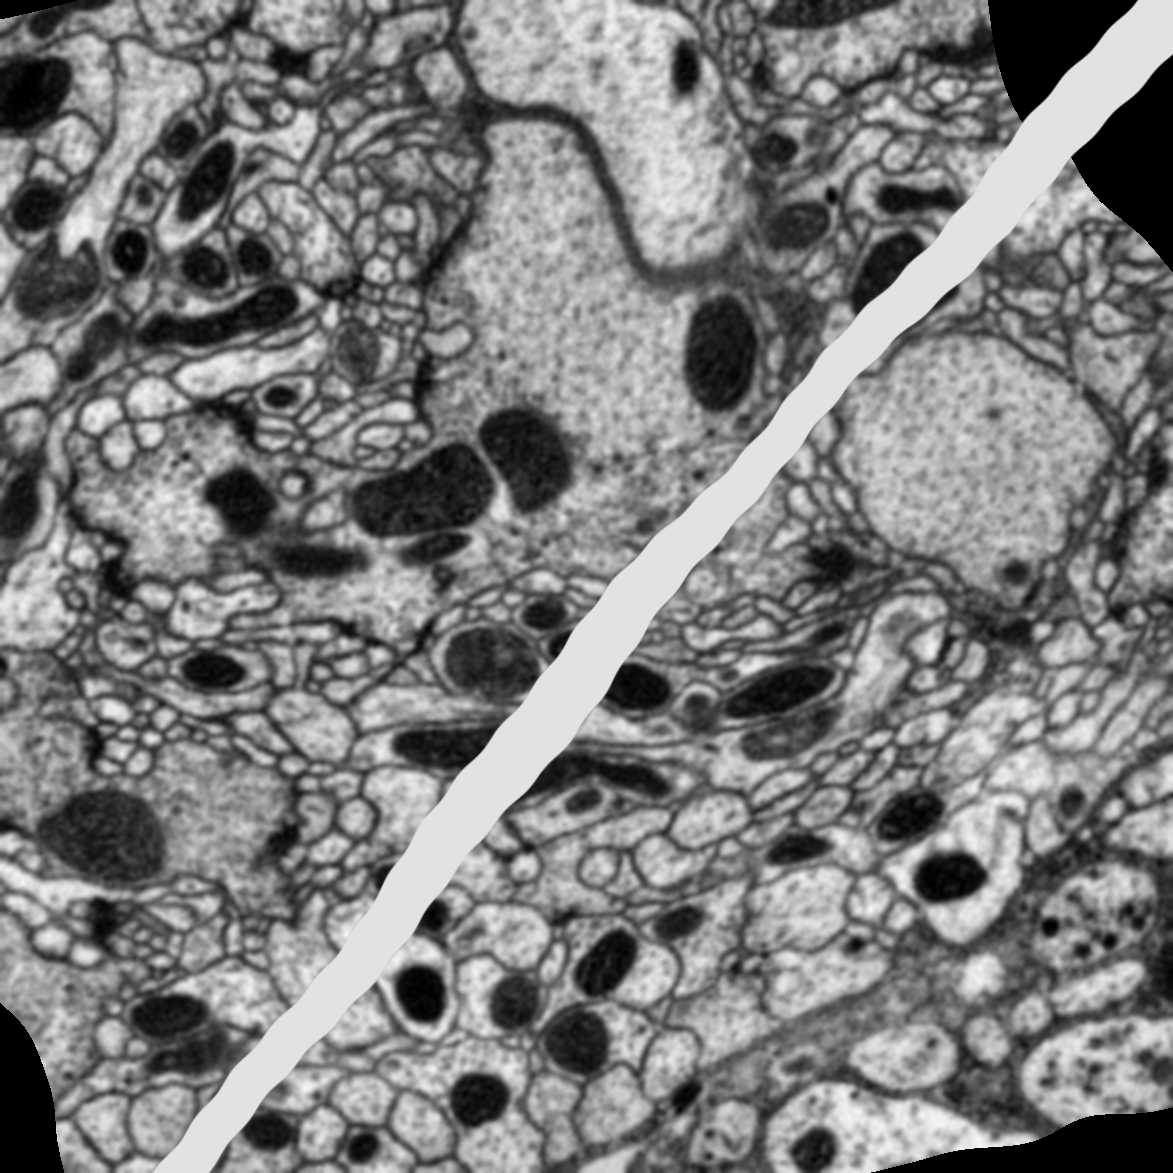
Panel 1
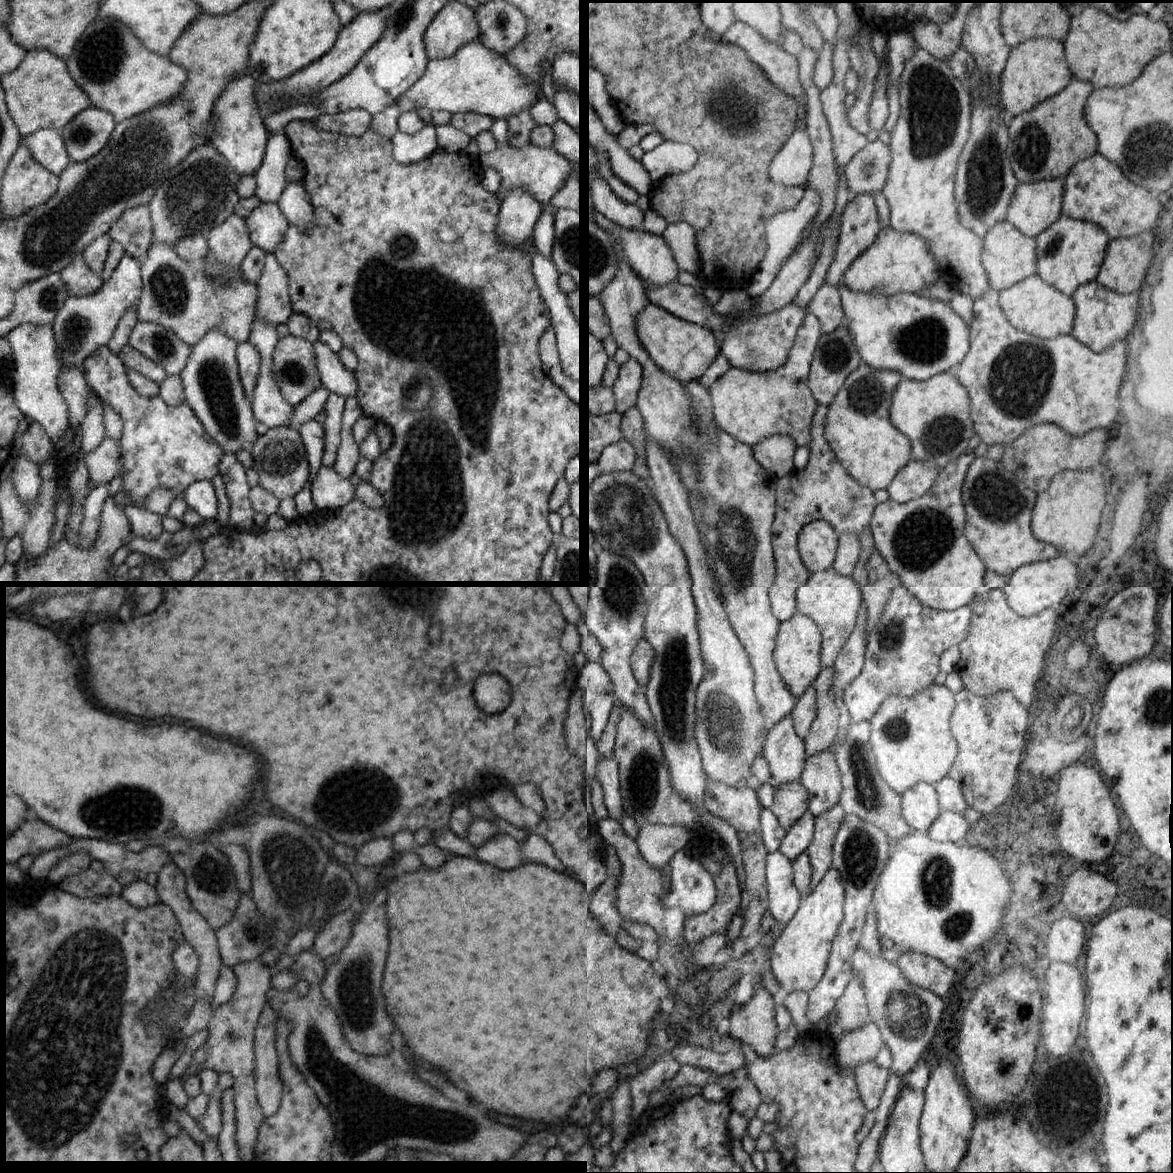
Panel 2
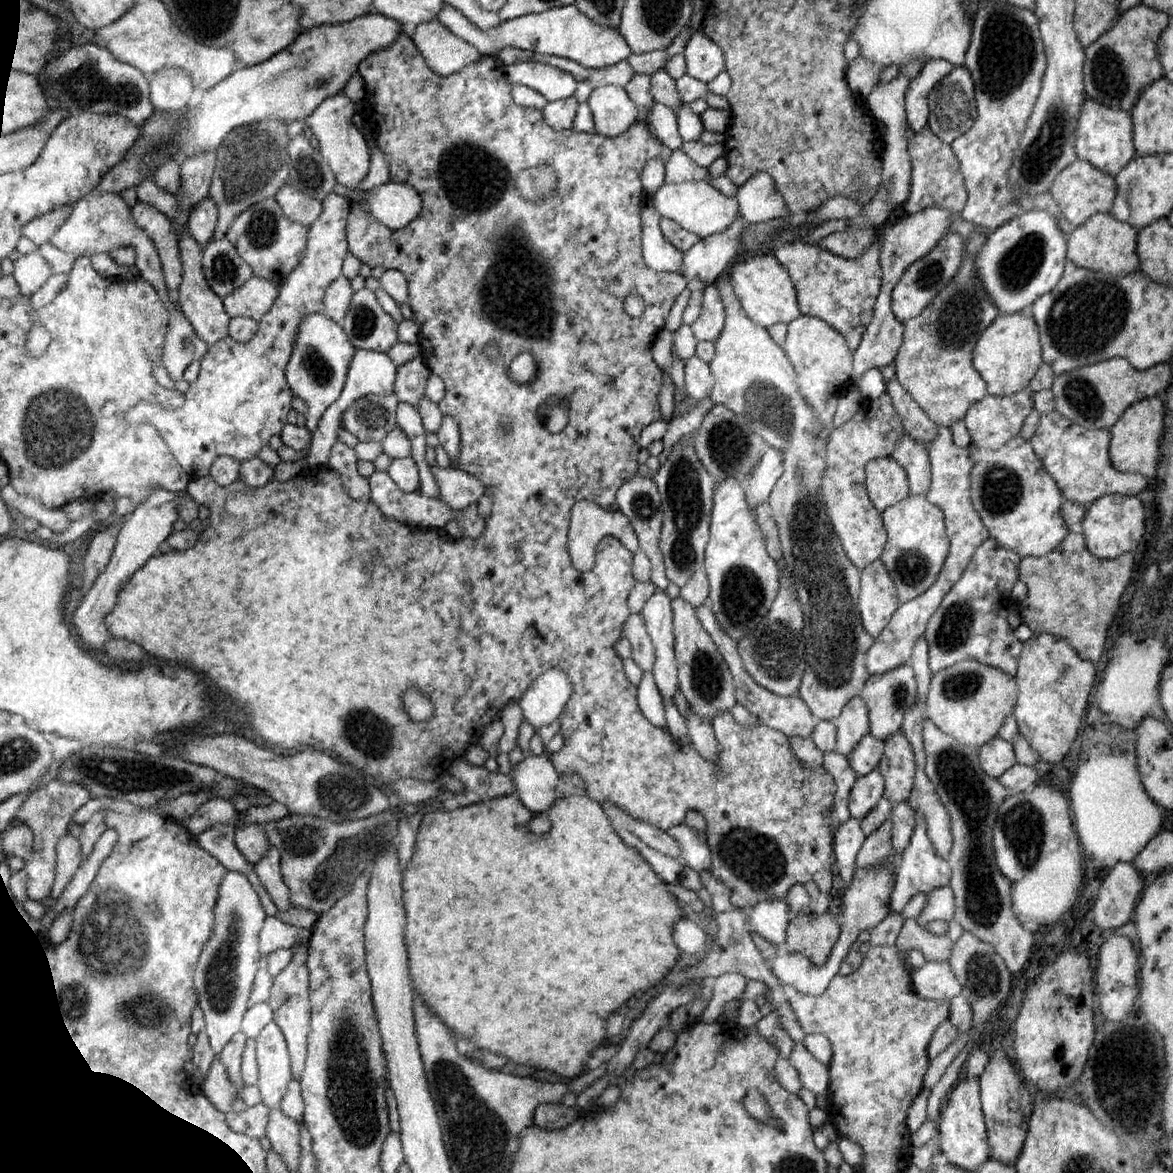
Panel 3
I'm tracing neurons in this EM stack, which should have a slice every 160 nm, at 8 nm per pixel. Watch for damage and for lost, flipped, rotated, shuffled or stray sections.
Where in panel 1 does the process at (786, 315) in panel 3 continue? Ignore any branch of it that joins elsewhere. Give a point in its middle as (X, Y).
(322, 731)

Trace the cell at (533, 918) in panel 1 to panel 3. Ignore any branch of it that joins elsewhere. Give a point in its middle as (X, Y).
(935, 366)

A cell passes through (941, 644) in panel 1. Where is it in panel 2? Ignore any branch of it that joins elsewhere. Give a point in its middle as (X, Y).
(695, 892)

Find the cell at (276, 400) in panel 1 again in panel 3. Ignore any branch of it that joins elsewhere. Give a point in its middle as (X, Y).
(371, 329)

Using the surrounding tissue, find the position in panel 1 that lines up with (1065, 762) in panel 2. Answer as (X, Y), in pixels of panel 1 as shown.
(847, 1046)

